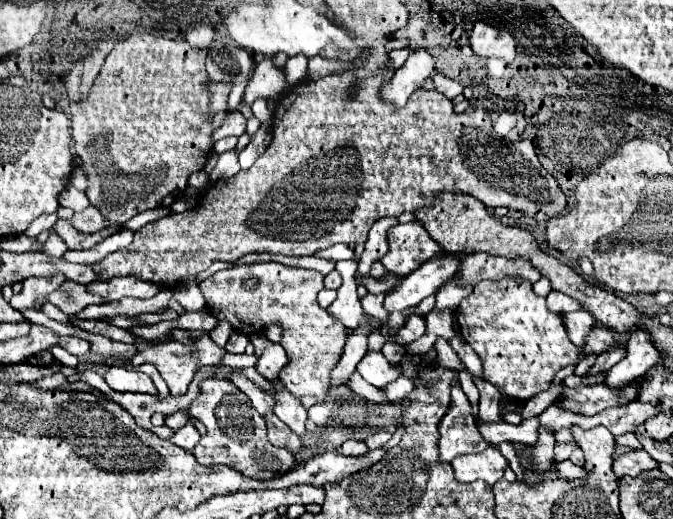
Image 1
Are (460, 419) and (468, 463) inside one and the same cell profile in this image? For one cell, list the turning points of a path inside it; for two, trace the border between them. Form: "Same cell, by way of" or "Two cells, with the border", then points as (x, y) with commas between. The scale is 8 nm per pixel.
Two cells, with the border (451, 463), (455, 458), (457, 458), (457, 456), (463, 454), (483, 452), (483, 450), (486, 450), (490, 445)

